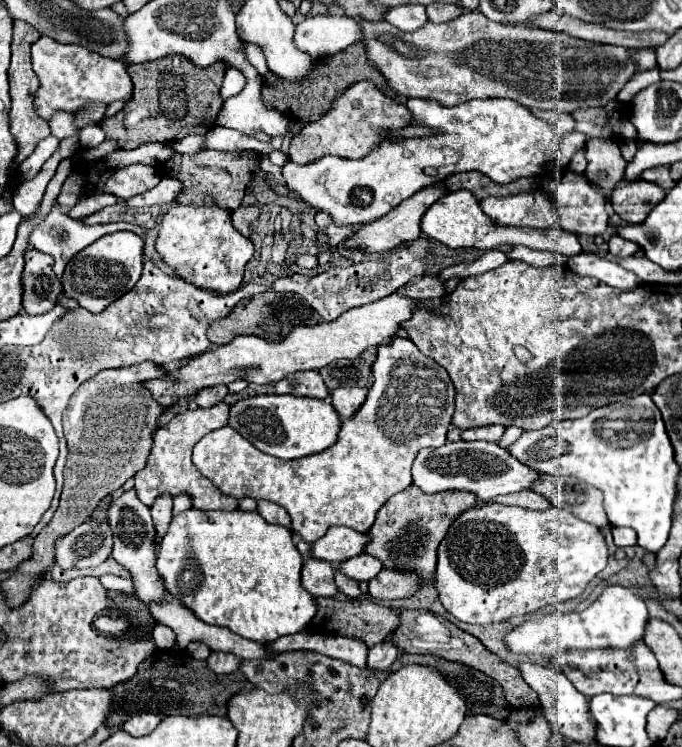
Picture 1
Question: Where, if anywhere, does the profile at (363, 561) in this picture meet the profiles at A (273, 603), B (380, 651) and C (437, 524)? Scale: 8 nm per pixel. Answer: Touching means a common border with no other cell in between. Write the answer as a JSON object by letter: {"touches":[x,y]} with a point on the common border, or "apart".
{"A":"apart","B":"apart","C":{"touches":[375,558]}}

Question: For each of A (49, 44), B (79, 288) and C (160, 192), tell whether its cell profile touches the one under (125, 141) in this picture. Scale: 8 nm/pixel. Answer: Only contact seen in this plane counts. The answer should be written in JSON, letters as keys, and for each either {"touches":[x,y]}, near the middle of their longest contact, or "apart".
{"A":{"touches":[130,79]},"B":"apart","C":"apart"}

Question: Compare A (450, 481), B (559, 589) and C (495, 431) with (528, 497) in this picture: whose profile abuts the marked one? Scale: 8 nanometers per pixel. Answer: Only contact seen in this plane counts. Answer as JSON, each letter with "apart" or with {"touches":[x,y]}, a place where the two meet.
{"A":{"touches":[506,493]},"B":{"touches":[517,506]},"C":"apart"}

